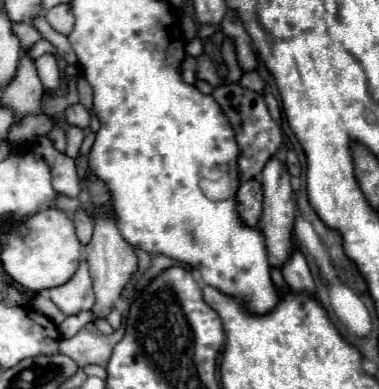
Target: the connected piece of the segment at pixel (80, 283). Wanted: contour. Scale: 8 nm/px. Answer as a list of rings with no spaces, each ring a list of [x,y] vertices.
[[[81,261],[77,273],[61,287],[49,289],[49,299],[65,313],[65,315],[77,315],[81,311],[87,311],[95,305],[95,293],[91,285],[91,275],[87,269],[87,263]]]

